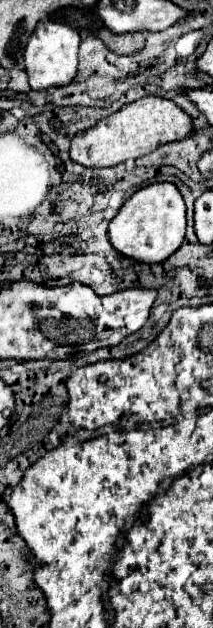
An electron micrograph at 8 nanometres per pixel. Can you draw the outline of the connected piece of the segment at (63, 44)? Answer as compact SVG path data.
M39 21L33 29L25 47L25 65L31 89L47 89L55 85L67 85L77 75L77 51L81 37L79 33L61 21Z

